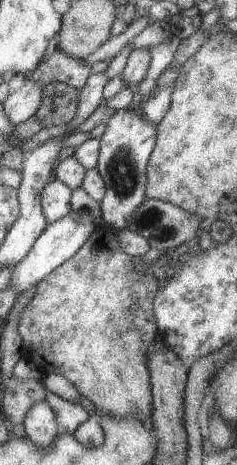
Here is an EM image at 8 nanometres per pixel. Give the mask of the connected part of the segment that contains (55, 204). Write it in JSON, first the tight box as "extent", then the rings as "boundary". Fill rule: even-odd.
{"extent":[42,178,72,224],"boundary":[[[53,178],[42,192],[42,209],[48,220],[47,224],[51,224],[57,219],[63,218],[71,208],[72,188],[61,182],[57,178]]]}

